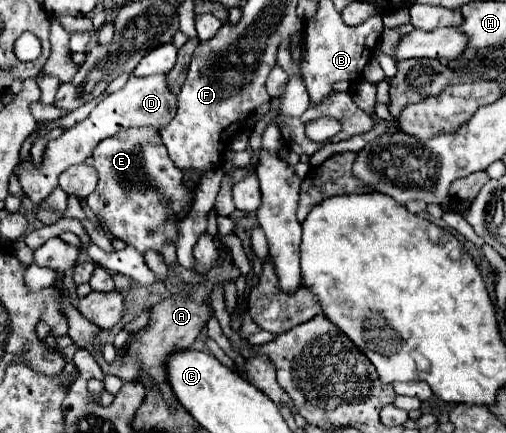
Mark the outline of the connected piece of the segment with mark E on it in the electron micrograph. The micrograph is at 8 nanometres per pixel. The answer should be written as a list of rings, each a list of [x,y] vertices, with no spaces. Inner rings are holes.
[[[155,127],[119,131],[95,147],[93,159],[99,183],[87,197],[87,205],[111,235],[141,255],[147,251],[161,253],[167,243],[177,243],[177,213],[193,209],[195,191],[185,187],[183,175],[171,163],[159,131]]]

